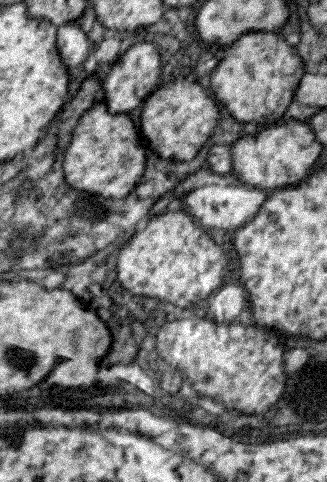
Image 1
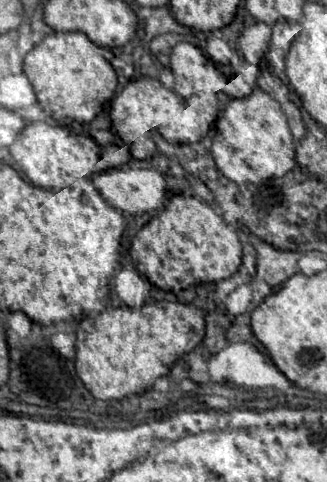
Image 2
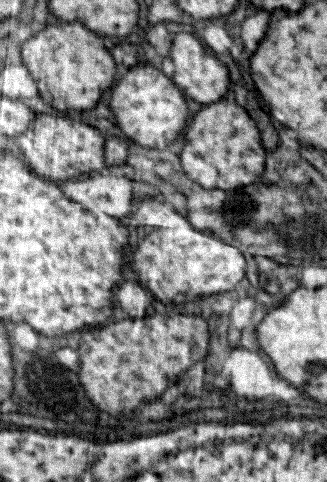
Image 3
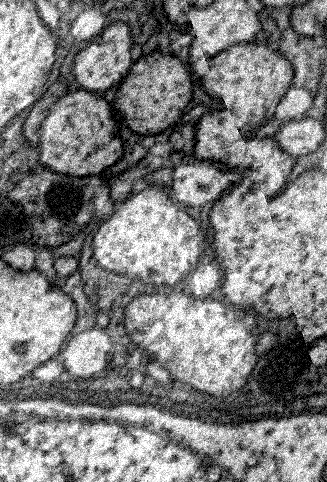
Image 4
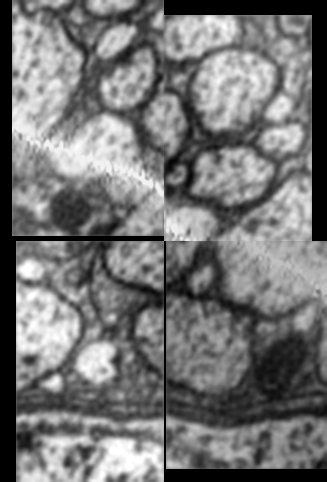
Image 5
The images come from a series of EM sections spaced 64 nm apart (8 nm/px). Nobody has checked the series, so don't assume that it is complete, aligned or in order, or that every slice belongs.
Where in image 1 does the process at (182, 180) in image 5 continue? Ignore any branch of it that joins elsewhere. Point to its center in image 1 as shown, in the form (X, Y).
(219, 159)

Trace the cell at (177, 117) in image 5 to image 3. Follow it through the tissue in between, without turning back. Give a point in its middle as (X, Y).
(151, 110)

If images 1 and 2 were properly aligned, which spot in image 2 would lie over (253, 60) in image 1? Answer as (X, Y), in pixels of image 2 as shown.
(74, 59)

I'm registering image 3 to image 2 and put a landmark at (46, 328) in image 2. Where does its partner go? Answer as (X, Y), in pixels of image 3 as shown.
(48, 339)

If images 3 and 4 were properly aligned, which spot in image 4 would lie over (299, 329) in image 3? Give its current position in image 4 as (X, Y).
(39, 309)

